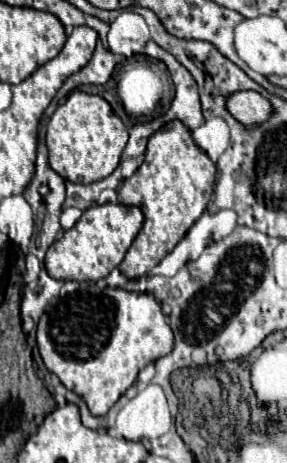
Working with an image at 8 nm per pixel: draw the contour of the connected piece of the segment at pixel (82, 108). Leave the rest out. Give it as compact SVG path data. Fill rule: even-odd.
M80 89L72 91L48 121L46 147L50 167L72 183L94 183L108 177L118 167L127 142L127 127L112 111L110 103L100 95L88 95Z

